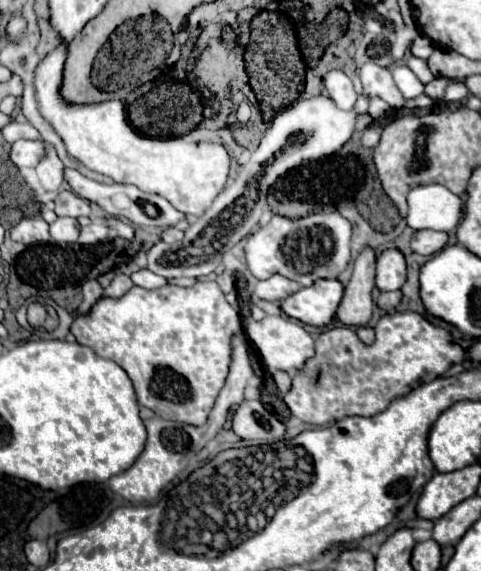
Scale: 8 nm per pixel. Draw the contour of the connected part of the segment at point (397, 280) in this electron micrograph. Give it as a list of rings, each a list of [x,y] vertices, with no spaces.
[[[385,250],[377,258],[377,278],[375,286],[381,292],[399,290],[405,284],[405,256],[397,250]]]

